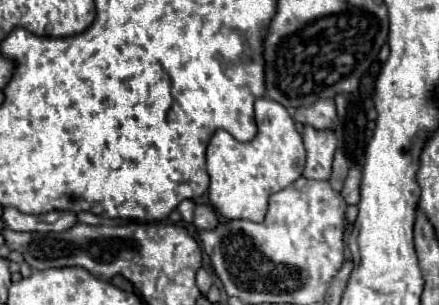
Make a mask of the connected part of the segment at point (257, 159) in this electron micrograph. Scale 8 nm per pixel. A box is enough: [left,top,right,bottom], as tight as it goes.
[206,97,306,223]

